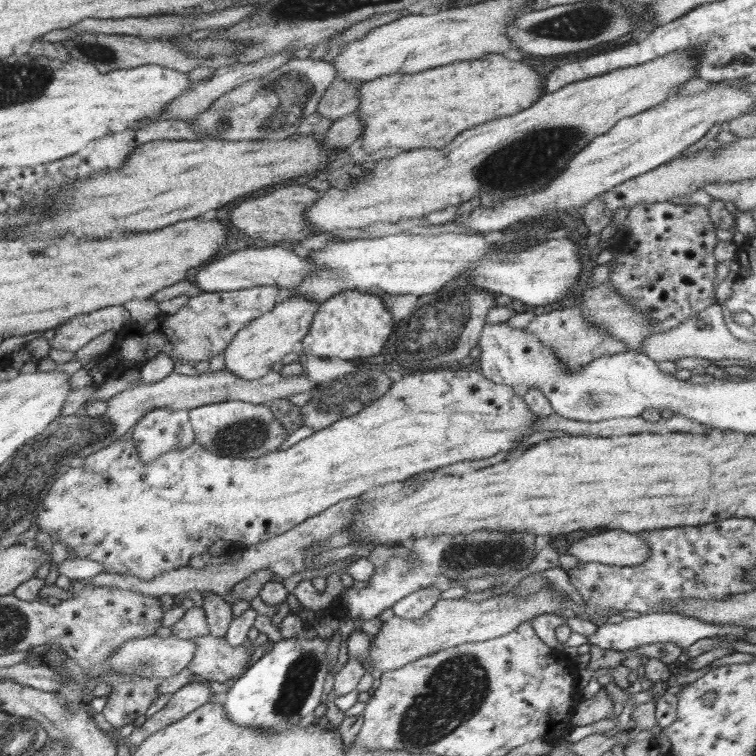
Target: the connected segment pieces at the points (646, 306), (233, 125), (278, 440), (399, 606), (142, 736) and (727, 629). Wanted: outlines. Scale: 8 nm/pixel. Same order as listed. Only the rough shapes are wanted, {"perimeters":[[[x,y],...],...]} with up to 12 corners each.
{"perimeters":[[[634,204],[609,281],[655,322],[716,303],[707,207]],[[298,60],[238,85],[190,124],[196,139],[297,136],[336,79]],[[268,404],[189,411],[195,441],[226,458],[275,451],[292,433]],[[431,585],[398,600],[392,611],[402,619],[422,619],[441,591]],[[206,683],[186,684],[164,708],[135,728],[133,749],[151,734],[184,718],[209,702]],[[653,613],[597,625],[589,644],[628,652],[700,638],[745,636],[750,627]]]}

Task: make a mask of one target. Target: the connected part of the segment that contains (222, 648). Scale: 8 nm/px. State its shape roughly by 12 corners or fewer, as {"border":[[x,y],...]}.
{"border":[[197,636],[187,668],[228,683],[248,669],[249,648],[225,637]]}

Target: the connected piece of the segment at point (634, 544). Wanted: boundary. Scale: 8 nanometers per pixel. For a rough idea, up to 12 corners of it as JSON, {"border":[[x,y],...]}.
{"border":[[622,530],[566,546],[582,564],[634,567],[648,543]]}

